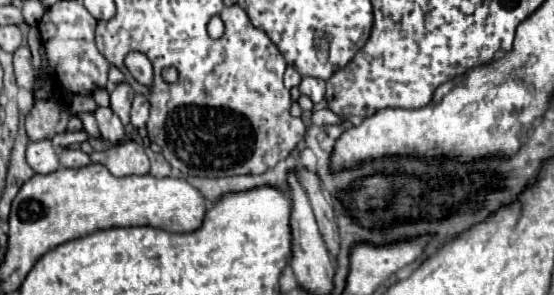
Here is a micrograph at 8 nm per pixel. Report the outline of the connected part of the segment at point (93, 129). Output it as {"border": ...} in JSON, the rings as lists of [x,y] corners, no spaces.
{"border":[[[77,113],[76,115],[81,119],[83,129],[86,130],[91,137],[96,139],[101,138],[94,115],[91,113]]]}

